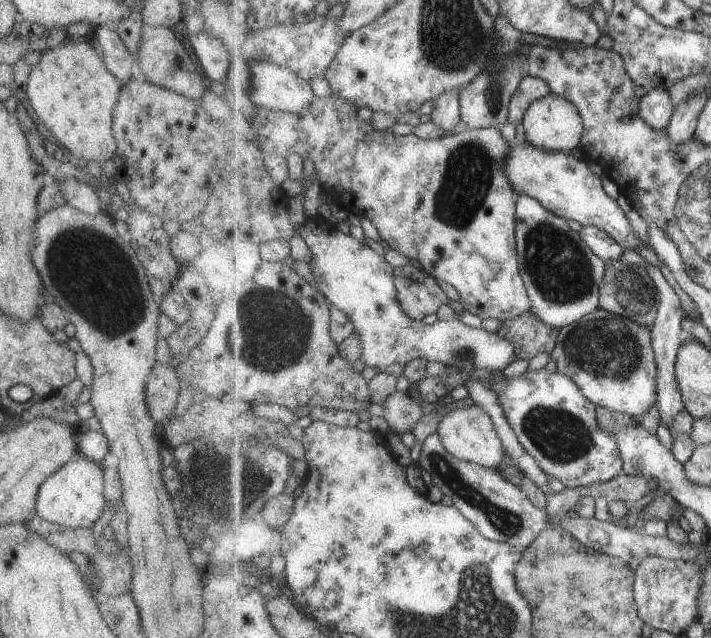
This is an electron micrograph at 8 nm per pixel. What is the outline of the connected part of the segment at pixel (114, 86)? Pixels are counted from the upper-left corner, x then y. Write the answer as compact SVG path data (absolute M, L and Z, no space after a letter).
M89 39L64 40L54 48L45 48L37 64L30 66L26 96L35 116L44 124L64 150L88 162L111 160L116 142L111 114L120 82L105 69L95 44Z

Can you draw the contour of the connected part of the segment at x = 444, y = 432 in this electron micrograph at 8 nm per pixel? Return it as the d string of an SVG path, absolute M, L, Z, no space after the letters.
M477 404L469 405L461 409L455 409L443 416L437 429L445 448L463 461L471 461L485 468L493 468L499 471L501 464L507 460L506 446L498 433L494 419L490 414Z

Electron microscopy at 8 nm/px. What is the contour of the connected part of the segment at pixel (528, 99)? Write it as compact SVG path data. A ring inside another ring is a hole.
M531 74L525 76L523 82L519 84L515 96L512 98L509 123L514 126L522 124L525 120L525 113L529 110L530 103L537 102L540 98L551 93L552 90L549 82L545 82L542 78L534 77Z

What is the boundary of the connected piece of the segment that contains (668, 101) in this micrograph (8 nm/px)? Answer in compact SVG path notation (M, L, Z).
M655 88L645 94L640 102L641 114L645 122L653 128L663 132L674 115L675 102L667 88Z

